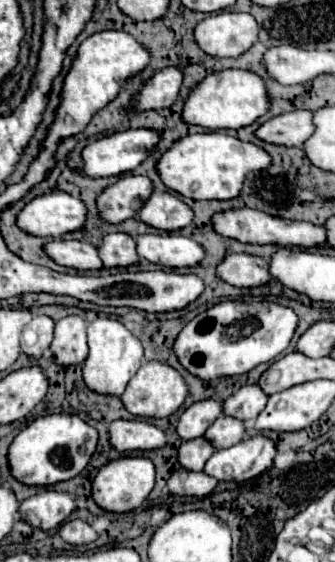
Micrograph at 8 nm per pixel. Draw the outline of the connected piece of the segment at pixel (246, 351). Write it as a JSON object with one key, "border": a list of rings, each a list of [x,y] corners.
{"border":[[[226,301],[188,321],[174,341],[174,353],[188,373],[204,381],[244,375],[256,365],[268,363],[280,355],[288,347],[296,325],[298,317],[290,307],[268,301]]]}

